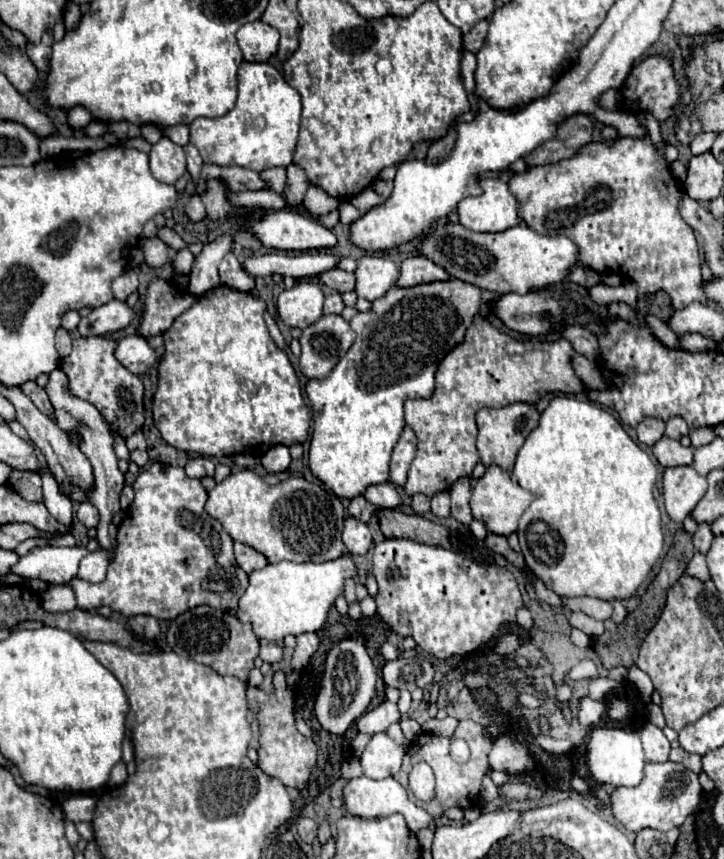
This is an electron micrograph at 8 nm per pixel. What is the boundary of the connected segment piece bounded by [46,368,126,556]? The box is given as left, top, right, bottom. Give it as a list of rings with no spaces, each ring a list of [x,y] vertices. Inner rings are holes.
[[[56,368],[56,370],[50,372],[50,380],[48,380],[46,392],[48,392],[50,402],[54,406],[58,426],[64,432],[72,432],[72,428],[80,428],[80,444],[78,446],[84,452],[84,456],[90,460],[92,470],[94,470],[94,490],[90,492],[90,502],[100,512],[98,542],[100,542],[100,548],[106,548],[110,552],[110,556],[114,556],[114,548],[116,548],[116,526],[110,520],[120,510],[120,492],[126,486],[126,480],[124,480],[124,474],[118,468],[118,458],[116,458],[114,448],[112,448],[112,436],[108,432],[108,424],[104,422],[104,418],[100,416],[100,412],[92,404],[70,396],[70,392],[68,392],[68,378],[64,376],[62,368]]]

